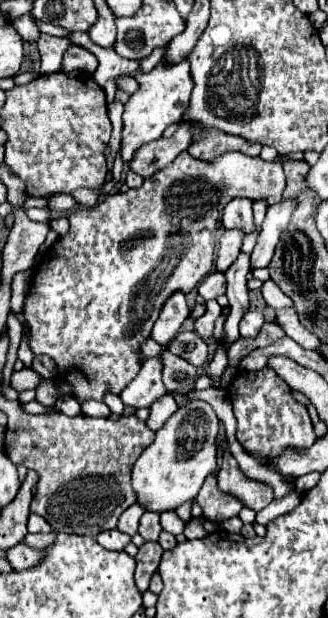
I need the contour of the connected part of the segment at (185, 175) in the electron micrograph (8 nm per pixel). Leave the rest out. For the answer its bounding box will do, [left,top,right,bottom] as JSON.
[25,151,285,401]

